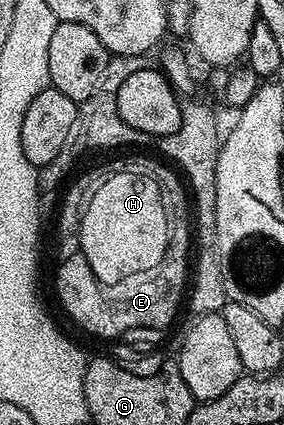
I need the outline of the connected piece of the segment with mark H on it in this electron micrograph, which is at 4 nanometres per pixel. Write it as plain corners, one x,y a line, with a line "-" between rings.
116,171
110,180
92,195
88,211
79,227
80,251
88,259
88,267
92,267
96,279
104,285
115,285
118,281
128,279
128,275
136,275
140,271
156,267
156,263
166,257
168,239
169,223
157,182
150,177
132,175
125,171

